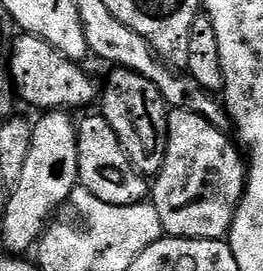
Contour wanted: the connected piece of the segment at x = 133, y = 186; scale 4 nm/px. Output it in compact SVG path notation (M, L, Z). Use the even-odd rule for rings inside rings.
M93 112L90 118L77 122L77 143L79 144L77 177L80 185L88 188L95 196L99 196L99 200L116 206L134 206L150 197L150 179L139 173L135 164L131 164L123 144L119 144L119 136L115 136L115 128L111 128L111 124L107 124L107 120L101 117L100 113Z

